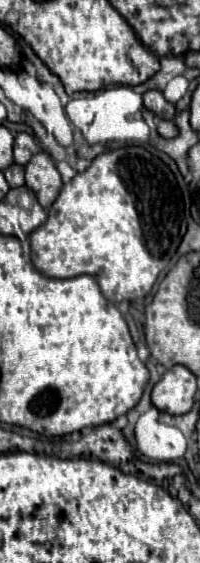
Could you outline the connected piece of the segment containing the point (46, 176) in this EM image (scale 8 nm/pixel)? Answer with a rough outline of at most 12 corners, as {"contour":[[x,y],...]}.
{"contour":[[47,152],[25,166],[25,184],[43,208],[55,202],[61,176]]}

